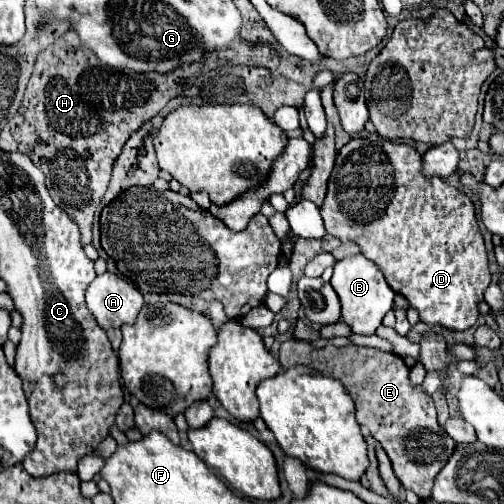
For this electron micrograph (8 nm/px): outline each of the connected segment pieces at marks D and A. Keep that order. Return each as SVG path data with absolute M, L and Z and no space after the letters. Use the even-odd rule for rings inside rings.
M352 138L336 156L320 214L328 234L340 242L356 242L360 252L382 268L390 288L410 302L422 322L448 330L474 326L478 302L490 284L474 204L442 178L424 176L422 154L414 146Z
M104 272L88 286L86 304L102 328L120 328L136 320L144 300L130 280Z

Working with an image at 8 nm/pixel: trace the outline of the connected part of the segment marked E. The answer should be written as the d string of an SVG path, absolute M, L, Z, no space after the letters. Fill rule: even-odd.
M290 338L280 346L280 364L284 368L304 364L324 376L340 380L356 404L358 424L364 424L386 450L402 486L416 492L422 500L430 496L436 474L454 450L454 440L438 424L432 398L422 390L422 386L412 384L410 368L400 356L362 346L314 348L308 340Z

